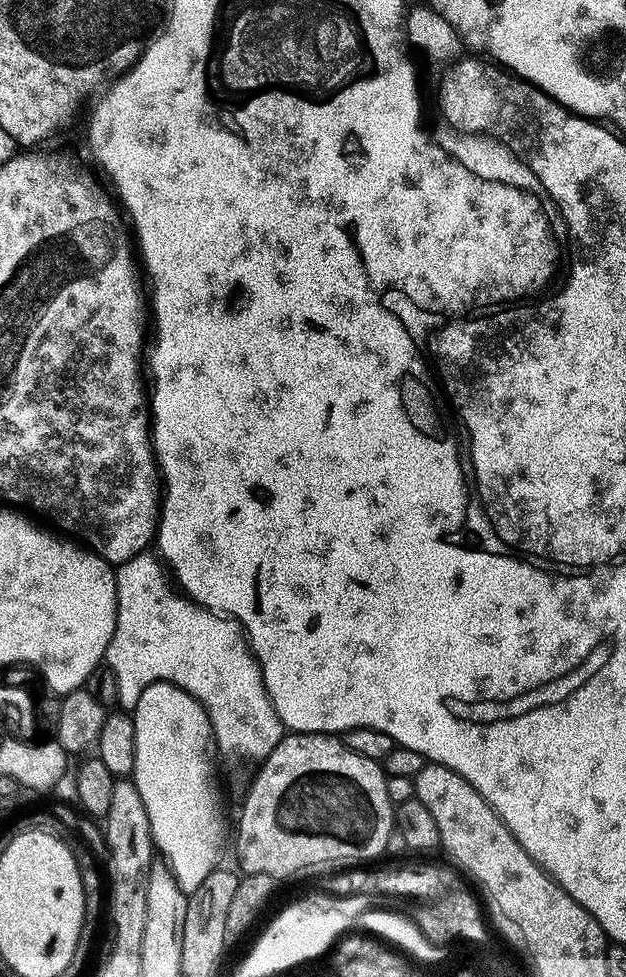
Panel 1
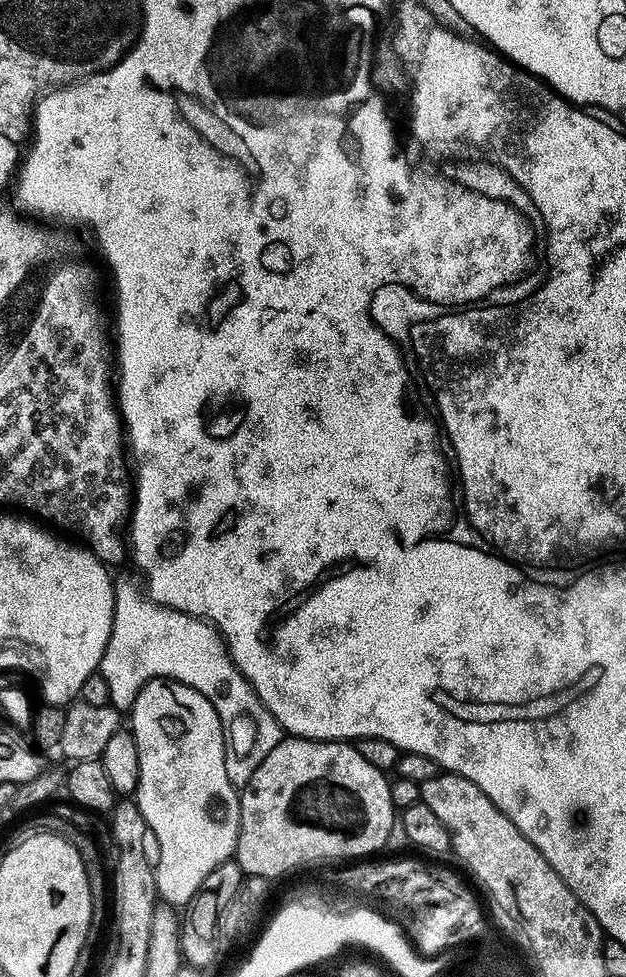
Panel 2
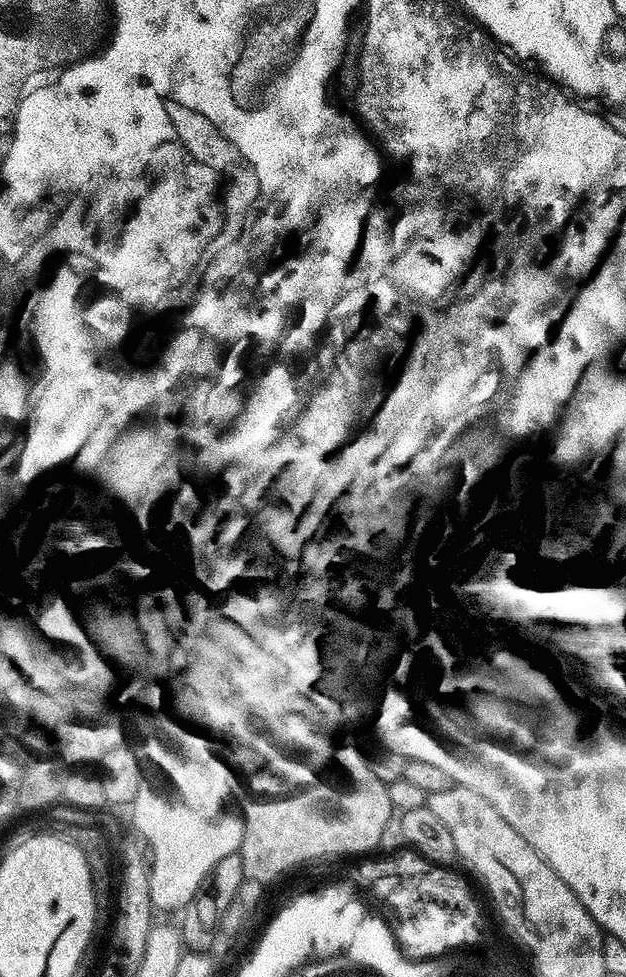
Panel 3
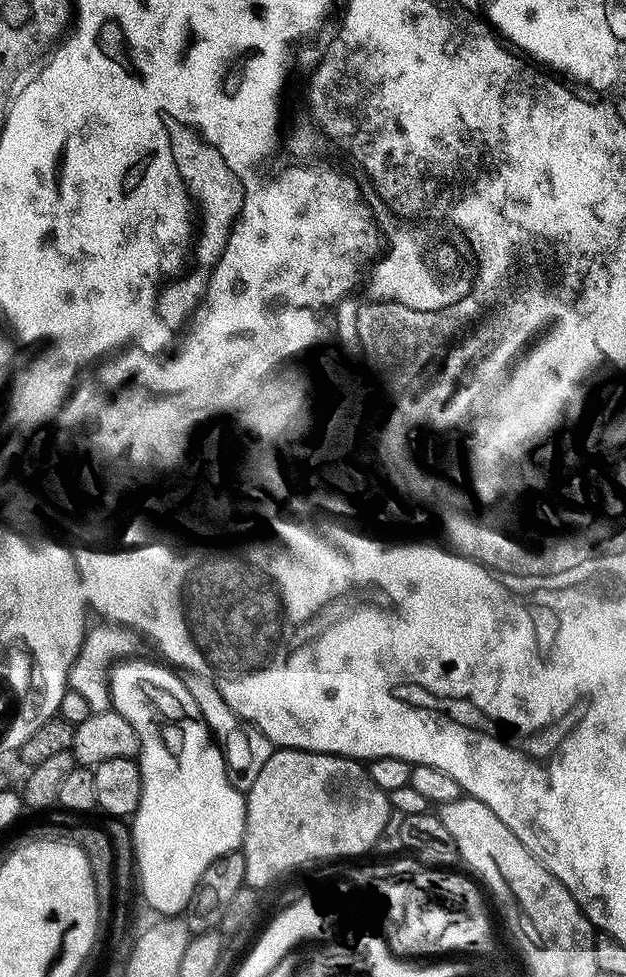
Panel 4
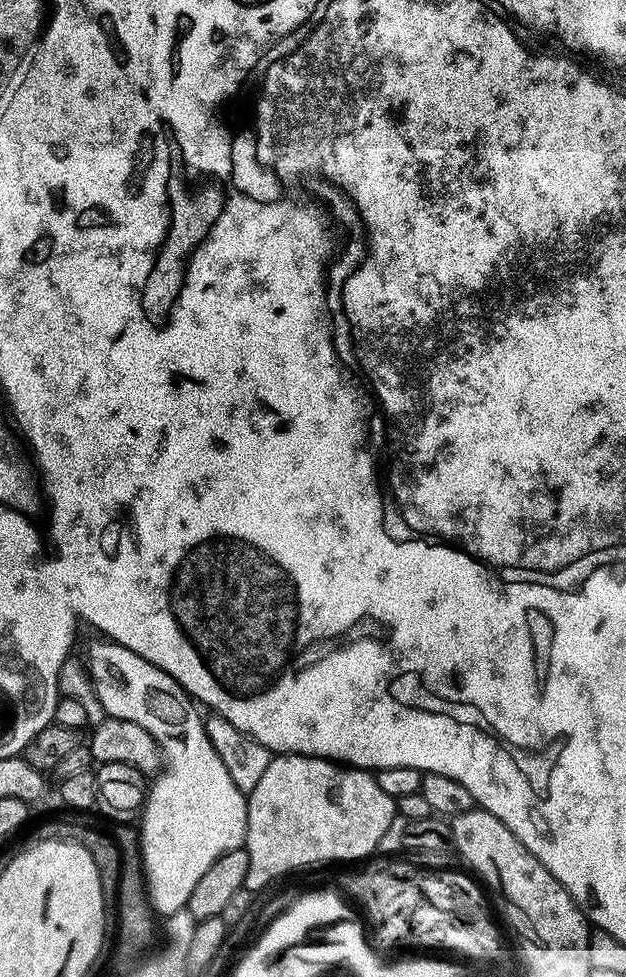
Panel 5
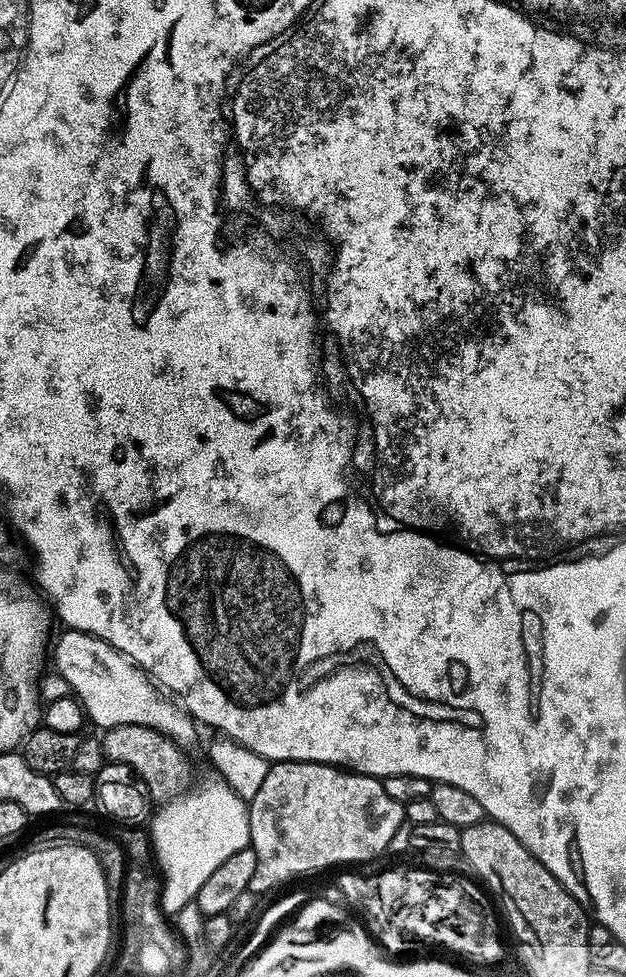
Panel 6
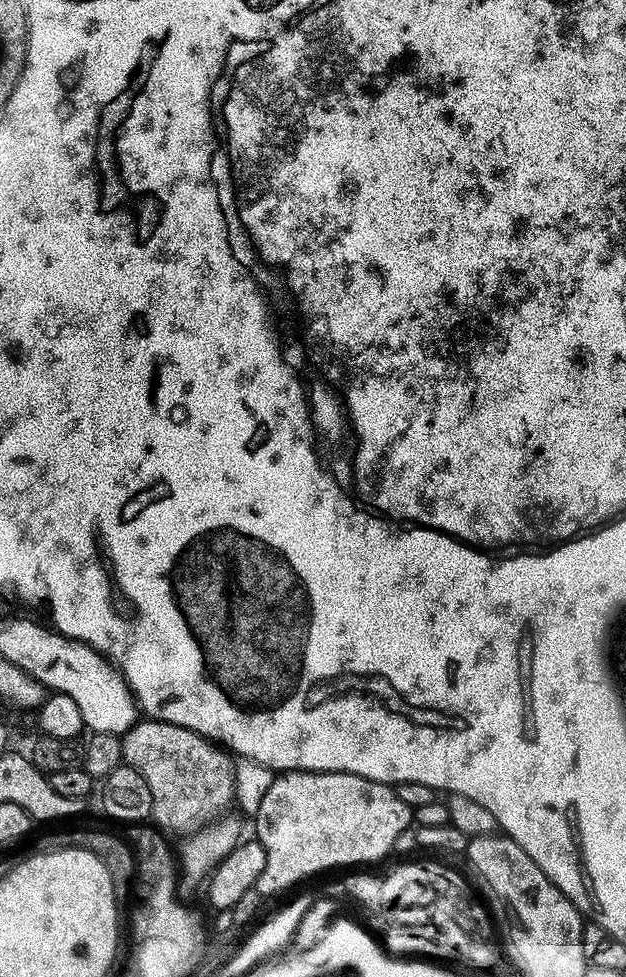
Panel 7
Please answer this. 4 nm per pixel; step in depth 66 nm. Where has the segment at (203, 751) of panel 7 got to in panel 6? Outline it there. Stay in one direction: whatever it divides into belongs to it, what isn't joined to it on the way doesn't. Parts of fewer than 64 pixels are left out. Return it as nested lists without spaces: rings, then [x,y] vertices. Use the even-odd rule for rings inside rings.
[[[127,724],[107,729],[102,736],[104,755],[111,763],[125,764],[134,769],[148,787],[149,797],[163,806],[177,799],[192,780],[192,764],[183,747],[166,734],[150,726]]]

